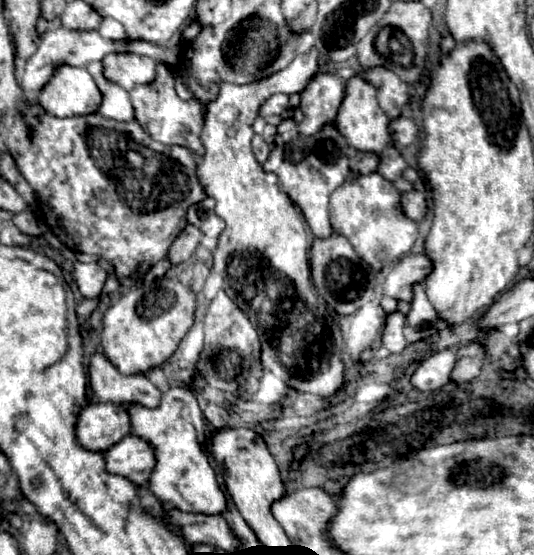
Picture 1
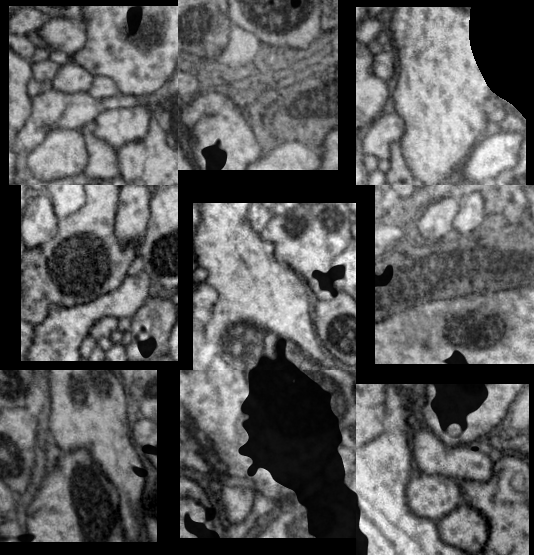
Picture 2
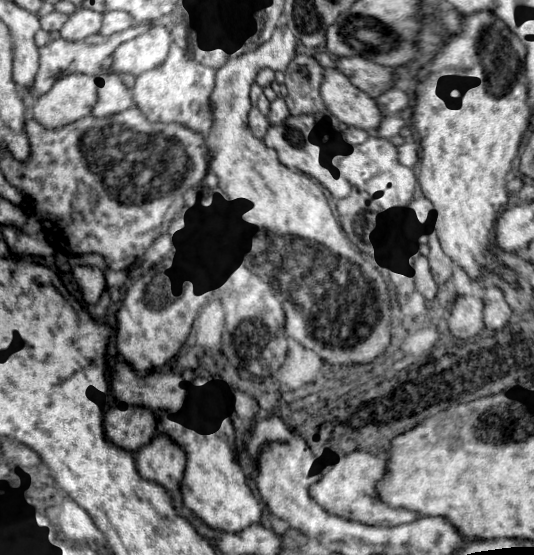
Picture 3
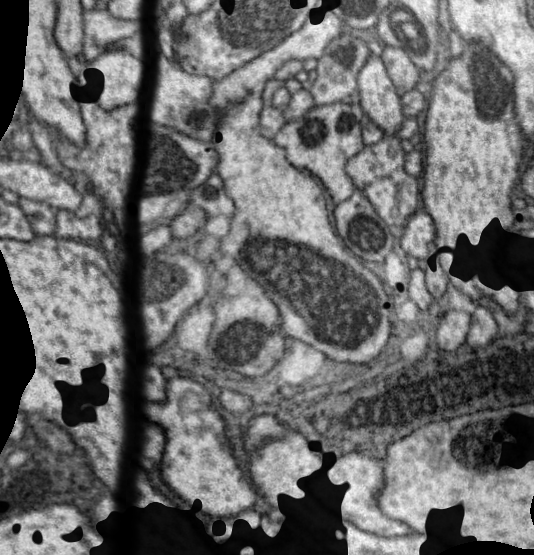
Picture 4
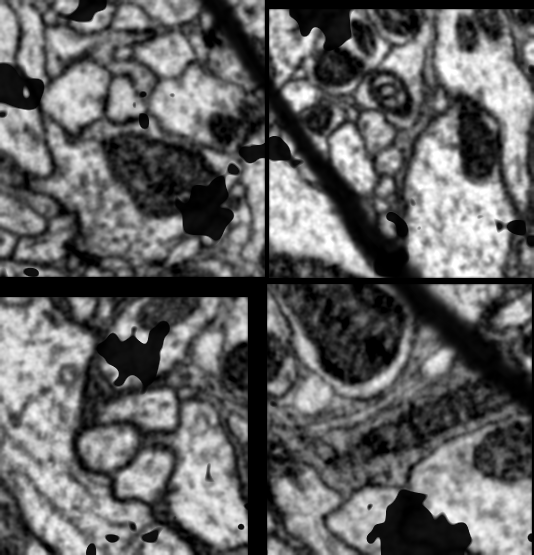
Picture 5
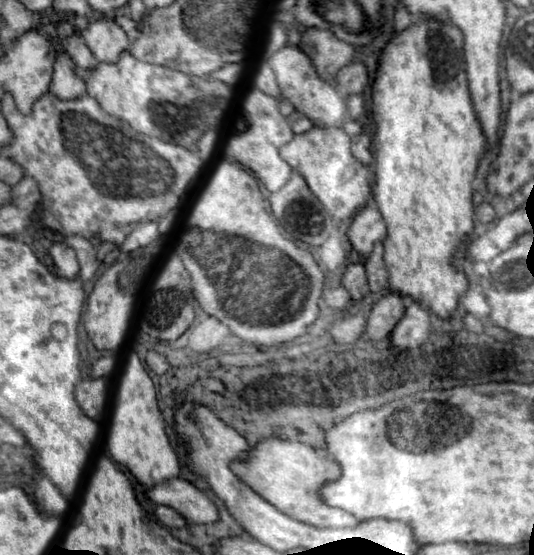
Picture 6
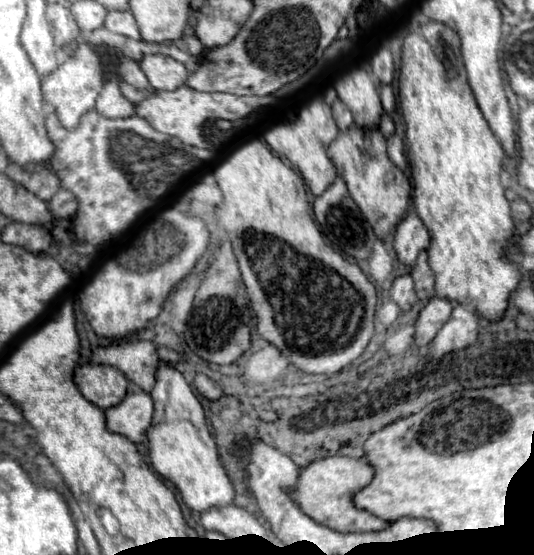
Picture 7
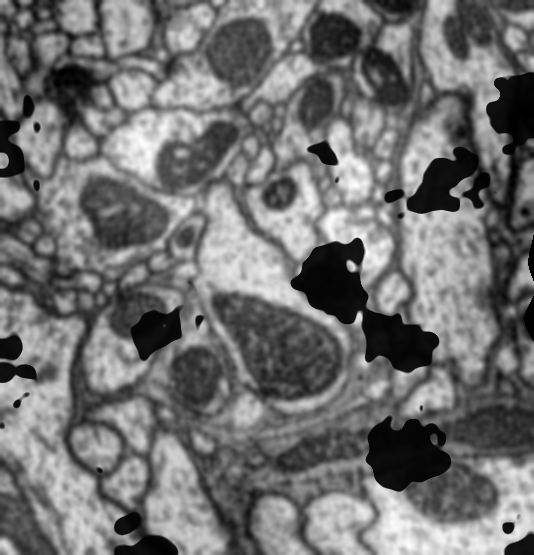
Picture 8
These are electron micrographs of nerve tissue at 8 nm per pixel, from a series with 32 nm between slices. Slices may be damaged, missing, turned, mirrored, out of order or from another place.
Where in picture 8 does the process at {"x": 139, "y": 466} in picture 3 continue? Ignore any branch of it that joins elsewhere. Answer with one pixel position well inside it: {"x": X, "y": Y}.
{"x": 125, "y": 488}

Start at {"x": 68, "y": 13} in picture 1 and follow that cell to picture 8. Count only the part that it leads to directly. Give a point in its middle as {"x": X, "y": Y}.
{"x": 48, "y": 47}

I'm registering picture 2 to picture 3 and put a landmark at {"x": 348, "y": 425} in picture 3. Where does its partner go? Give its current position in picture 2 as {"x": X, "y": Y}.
{"x": 287, "y": 113}

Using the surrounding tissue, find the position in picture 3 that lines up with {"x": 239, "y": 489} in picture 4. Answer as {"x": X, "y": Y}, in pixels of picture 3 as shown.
{"x": 250, "y": 504}

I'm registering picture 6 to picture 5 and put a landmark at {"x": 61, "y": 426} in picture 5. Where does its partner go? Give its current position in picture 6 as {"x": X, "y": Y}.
{"x": 59, "y": 377}

